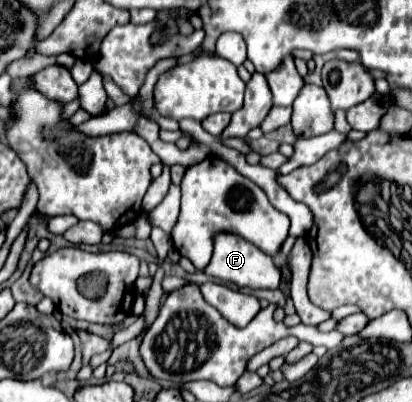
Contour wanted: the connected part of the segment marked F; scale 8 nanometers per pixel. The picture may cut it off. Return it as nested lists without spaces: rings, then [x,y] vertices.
[[[218,231],[214,239],[214,255],[208,267],[204,269],[210,277],[236,283],[238,287],[250,287],[250,289],[276,289],[280,285],[280,269],[272,257],[256,249],[246,239],[240,239],[240,235],[228,235],[228,231]]]

